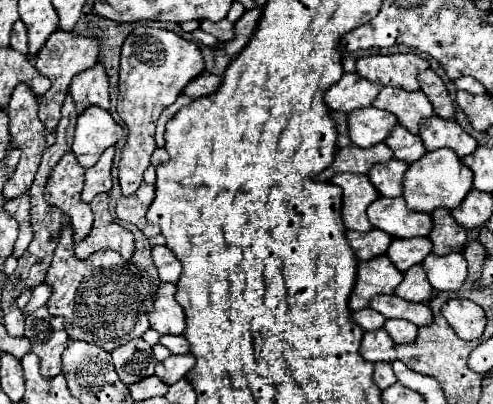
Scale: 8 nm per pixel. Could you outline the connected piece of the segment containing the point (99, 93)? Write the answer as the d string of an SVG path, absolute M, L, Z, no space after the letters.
M101 61L95 63L91 69L75 75L69 85L69 91L75 99L77 113L81 113L83 109L87 109L91 105L109 109L109 77L107 77Z

